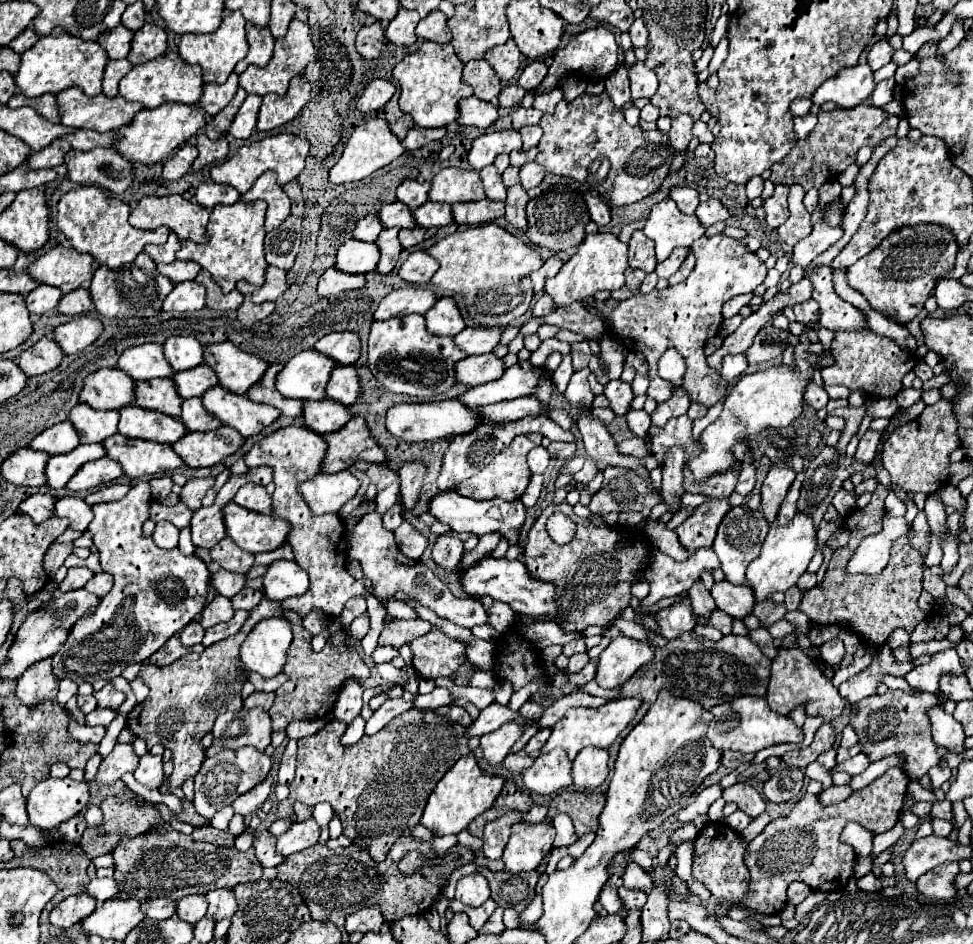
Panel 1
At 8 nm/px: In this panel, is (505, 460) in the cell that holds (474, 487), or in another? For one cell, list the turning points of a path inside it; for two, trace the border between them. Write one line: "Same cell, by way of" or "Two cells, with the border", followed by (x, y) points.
Same cell, by way of (491, 476)

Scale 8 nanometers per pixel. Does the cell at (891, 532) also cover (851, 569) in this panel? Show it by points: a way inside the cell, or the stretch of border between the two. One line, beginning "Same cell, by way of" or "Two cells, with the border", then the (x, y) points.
Same cell, by way of (871, 550)

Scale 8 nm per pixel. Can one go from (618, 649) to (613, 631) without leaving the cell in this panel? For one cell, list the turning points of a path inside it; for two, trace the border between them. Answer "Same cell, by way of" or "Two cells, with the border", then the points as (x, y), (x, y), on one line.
Two cells, with the border (612, 639), (616, 639), (618, 635), (626, 635), (627, 637), (632, 637), (637, 641), (646, 641), (652, 647), (652, 649), (655, 650)

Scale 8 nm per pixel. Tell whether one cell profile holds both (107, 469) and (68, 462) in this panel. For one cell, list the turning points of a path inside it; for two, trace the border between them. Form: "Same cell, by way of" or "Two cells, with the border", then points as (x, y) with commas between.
Two cells, with the border (66, 488), (68, 481), (84, 463), (106, 456)

